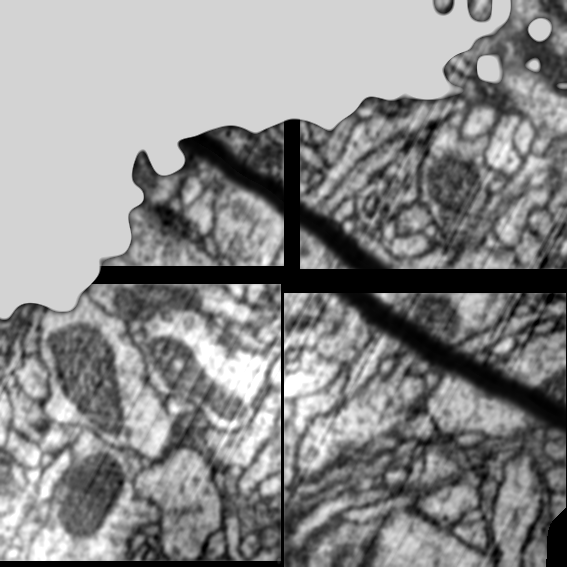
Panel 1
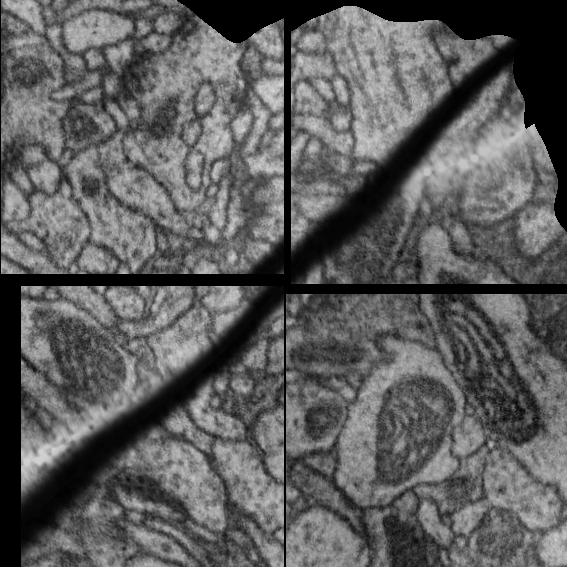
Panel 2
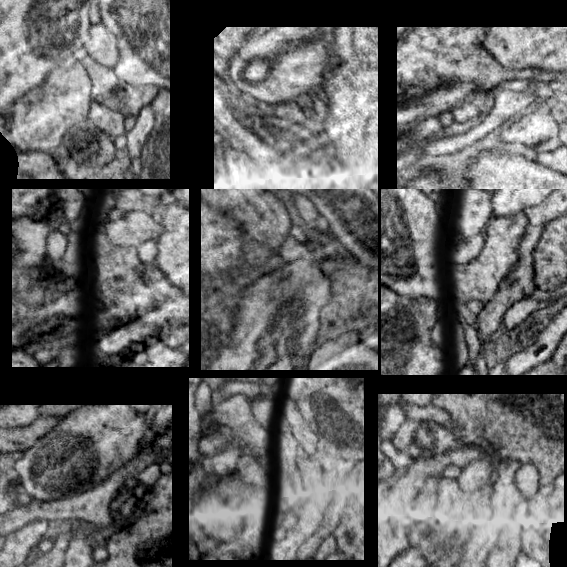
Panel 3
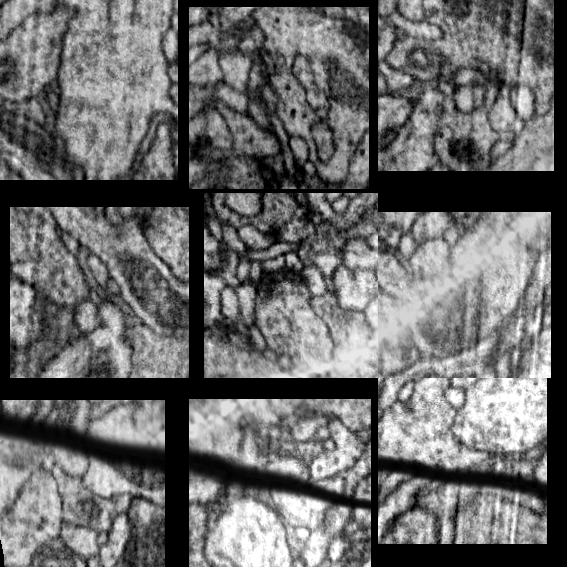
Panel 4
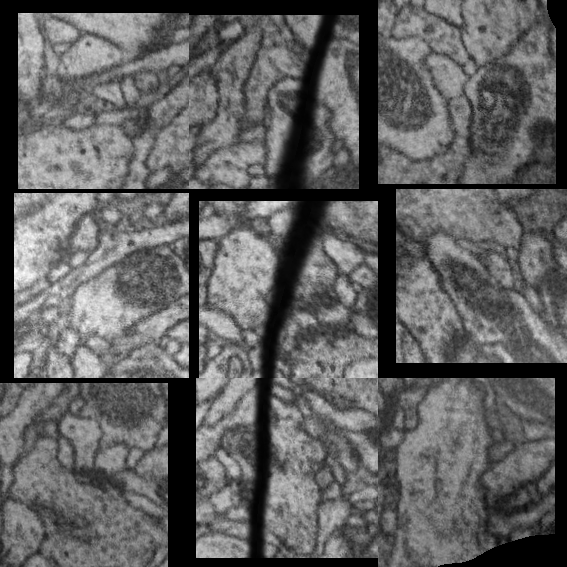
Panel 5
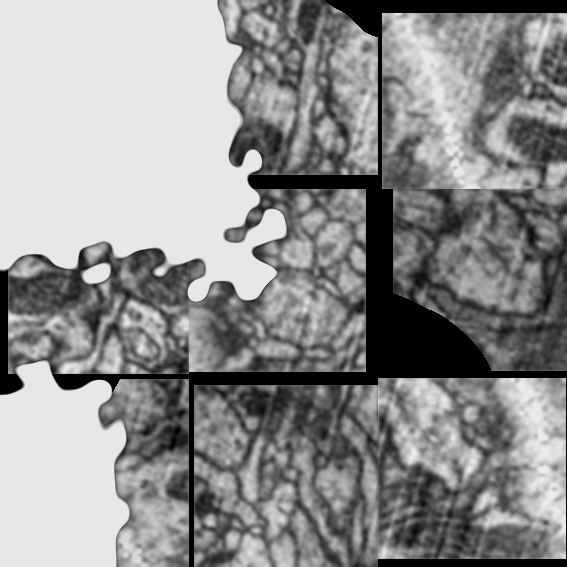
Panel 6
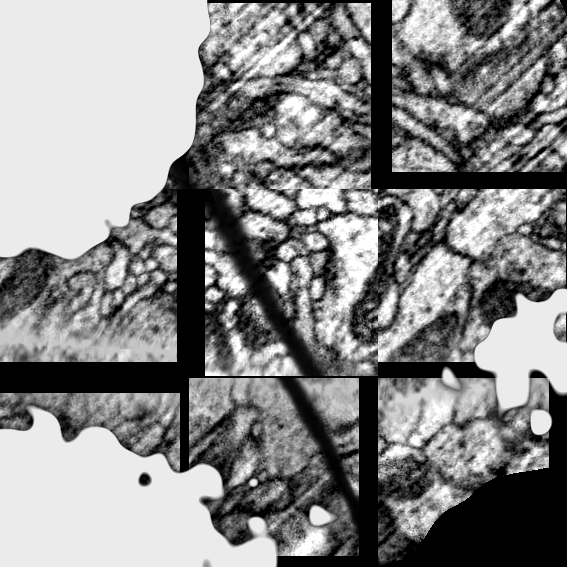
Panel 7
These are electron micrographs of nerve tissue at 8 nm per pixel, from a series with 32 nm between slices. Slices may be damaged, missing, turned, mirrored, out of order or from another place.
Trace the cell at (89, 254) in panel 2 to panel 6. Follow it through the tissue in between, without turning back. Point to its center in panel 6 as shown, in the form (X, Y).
(181, 326)

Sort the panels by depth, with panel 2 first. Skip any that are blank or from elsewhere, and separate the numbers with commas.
2, 4, 3, 1, 5, 7, 6

